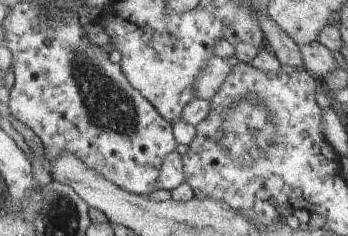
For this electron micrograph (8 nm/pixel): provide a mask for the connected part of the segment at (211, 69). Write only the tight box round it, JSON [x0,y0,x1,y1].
[194,57,234,100]

